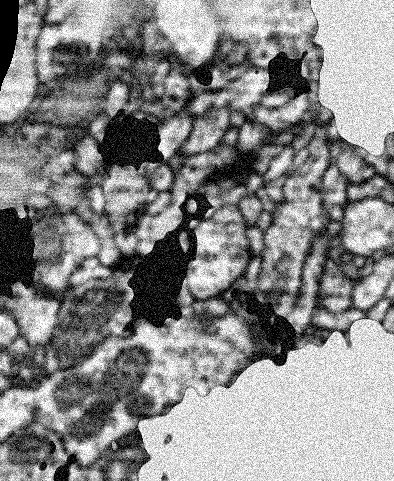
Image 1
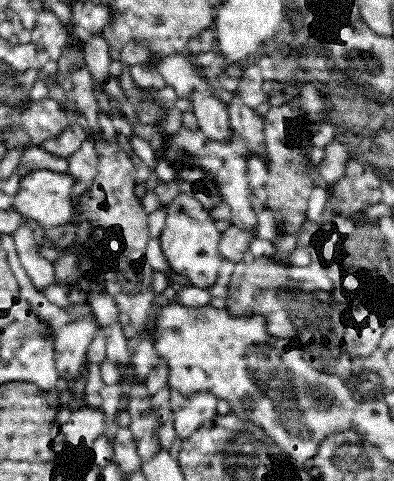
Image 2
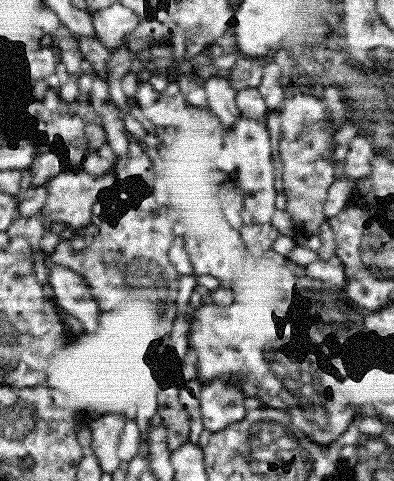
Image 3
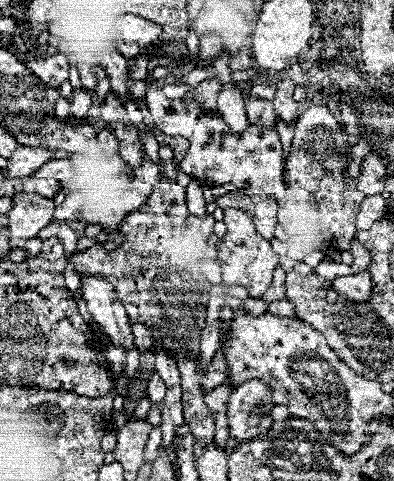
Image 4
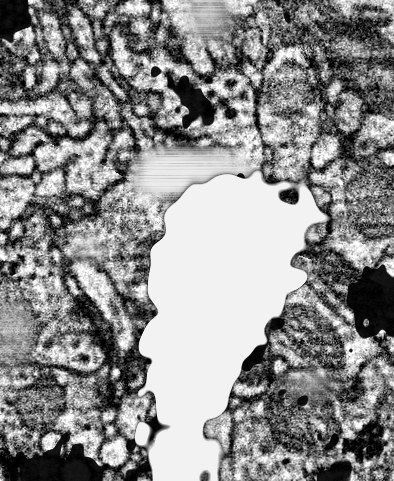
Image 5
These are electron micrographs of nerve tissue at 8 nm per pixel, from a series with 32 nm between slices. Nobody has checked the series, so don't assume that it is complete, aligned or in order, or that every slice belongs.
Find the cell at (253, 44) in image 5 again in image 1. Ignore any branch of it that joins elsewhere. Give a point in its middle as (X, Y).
(177, 91)

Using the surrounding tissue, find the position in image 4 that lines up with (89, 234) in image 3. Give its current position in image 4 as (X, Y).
(120, 241)

